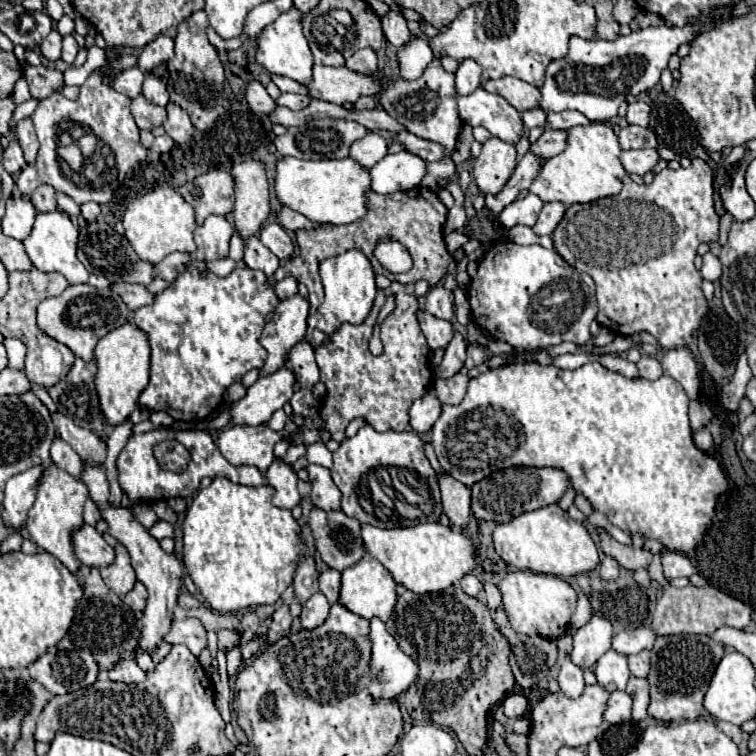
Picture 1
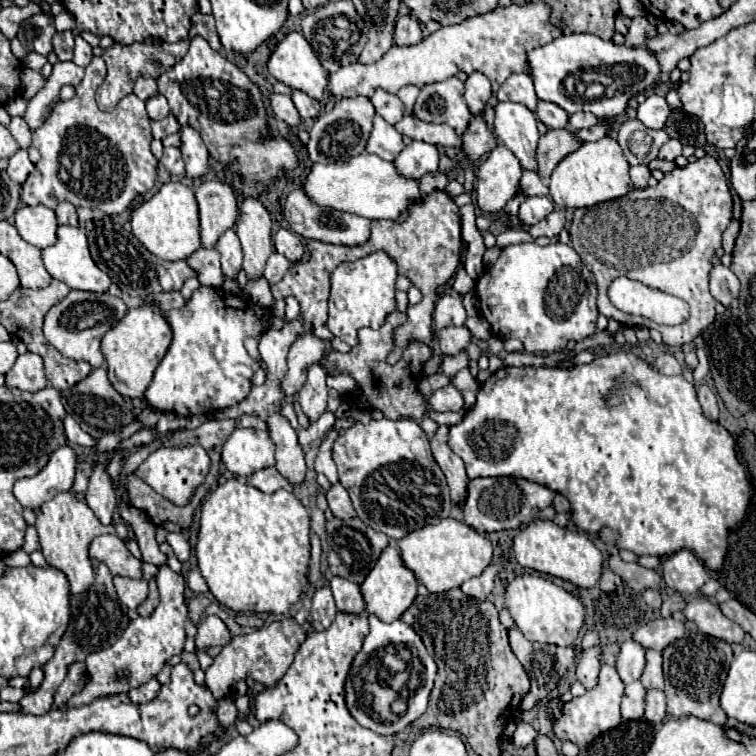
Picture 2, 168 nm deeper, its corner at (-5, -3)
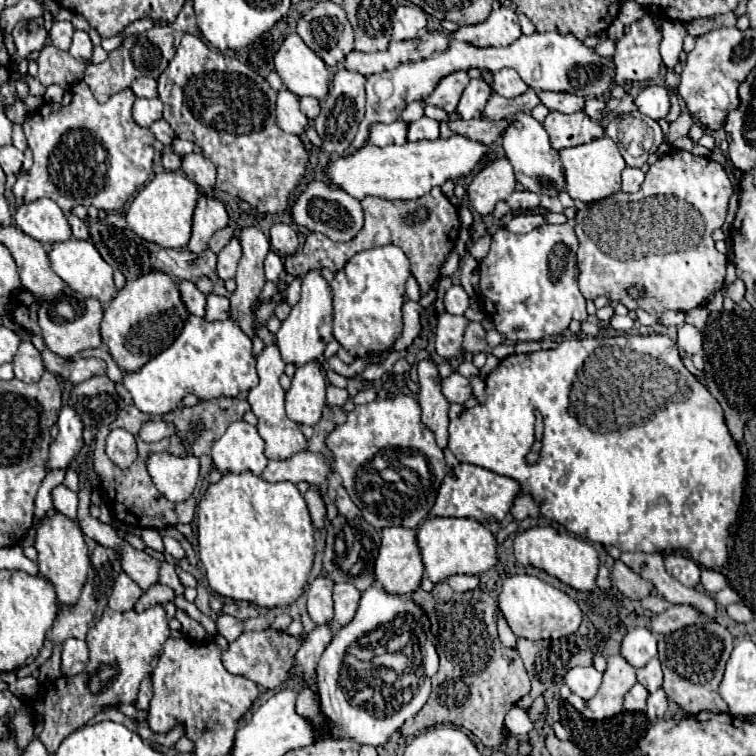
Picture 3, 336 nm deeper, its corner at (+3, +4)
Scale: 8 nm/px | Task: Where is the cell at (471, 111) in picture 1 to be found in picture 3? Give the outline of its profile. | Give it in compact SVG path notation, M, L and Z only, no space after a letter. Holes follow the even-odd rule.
M512 113L506 117L508 125L502 129L502 147L508 161L514 167L516 181L524 185L524 189L538 195L558 195L564 189L564 175L558 159L558 151L550 147L546 129L532 119L528 113Z

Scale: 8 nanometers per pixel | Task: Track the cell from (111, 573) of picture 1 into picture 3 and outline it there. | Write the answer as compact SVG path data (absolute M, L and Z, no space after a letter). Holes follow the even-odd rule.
M120 573L114 583L114 591L110 595L108 605L114 611L130 611L130 609L134 609L134 605L142 593L144 591L126 573Z

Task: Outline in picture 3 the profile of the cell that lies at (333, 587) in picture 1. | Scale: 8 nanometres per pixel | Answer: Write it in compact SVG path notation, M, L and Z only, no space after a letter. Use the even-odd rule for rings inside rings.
M334 583L332 593L334 593L332 595L334 597L334 621L338 621L340 625L350 623L358 607L360 591L354 589L354 585L350 583Z

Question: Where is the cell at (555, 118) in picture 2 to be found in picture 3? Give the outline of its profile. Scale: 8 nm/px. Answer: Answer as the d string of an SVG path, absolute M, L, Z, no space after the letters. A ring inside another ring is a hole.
M540 91L538 93L542 105L546 105L550 111L560 111L560 113L574 113L580 111L584 105L582 97L570 95L570 93L546 93Z

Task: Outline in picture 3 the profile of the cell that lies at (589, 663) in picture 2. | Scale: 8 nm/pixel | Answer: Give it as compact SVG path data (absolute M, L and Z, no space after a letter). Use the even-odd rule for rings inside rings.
M574 667L570 669L570 673L566 673L564 681L572 689L572 693L580 695L582 699L590 699L596 695L602 683L602 673L594 667Z

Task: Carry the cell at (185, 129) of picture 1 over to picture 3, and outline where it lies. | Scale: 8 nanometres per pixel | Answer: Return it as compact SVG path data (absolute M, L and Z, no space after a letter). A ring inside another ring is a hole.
M188 153L182 157L182 171L198 185L198 193L214 195L216 169L204 153Z

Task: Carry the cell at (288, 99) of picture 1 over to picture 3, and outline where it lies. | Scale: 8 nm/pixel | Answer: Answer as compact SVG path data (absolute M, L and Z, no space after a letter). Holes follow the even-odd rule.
M300 97L300 109L308 119L314 119L320 113L320 103L314 97Z

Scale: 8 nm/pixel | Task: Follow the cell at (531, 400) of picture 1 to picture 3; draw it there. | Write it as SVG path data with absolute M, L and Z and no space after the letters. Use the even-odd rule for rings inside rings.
M620 335L620 337L602 337L602 339L568 339L568 341L562 341L556 349L542 349L528 355L510 355L502 359L498 367L494 369L494 373L490 373L484 383L486 383L486 401L472 409L464 409L456 419L450 421L450 427L448 427L448 433L450 433L448 449L454 453L454 457L460 463L478 465L498 475L516 479L522 485L524 493L540 499L540 515L544 519L564 525L570 533L586 541L614 545L620 551L644 551L644 553L682 551L690 559L694 559L700 567L706 567L706 569L718 569L728 561L726 537L728 537L728 527L738 517L738 507L742 503L746 463L724 423L722 407L708 393L708 389L702 387L698 379L682 365L678 349L668 337ZM536 417L542 417L544 433L542 433L540 459L534 465L530 465L526 455L530 453L536 441L536 429L534 429Z

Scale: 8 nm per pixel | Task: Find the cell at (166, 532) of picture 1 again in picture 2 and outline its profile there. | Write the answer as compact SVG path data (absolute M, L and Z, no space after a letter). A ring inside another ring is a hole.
M172 532L172 534L168 534L168 538L166 538L166 542L172 546L172 550L174 550L174 554L176 554L176 558L180 560L180 562L186 562L188 558L190 558L190 544L188 544L188 540L178 532Z

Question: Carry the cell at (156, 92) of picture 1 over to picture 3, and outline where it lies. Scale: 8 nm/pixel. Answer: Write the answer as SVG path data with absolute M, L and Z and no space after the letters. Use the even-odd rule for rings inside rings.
M138 97L134 101L134 109L132 109L132 117L138 125L142 127L150 127L154 121L158 121L162 117L162 101L158 97L154 99L144 99Z

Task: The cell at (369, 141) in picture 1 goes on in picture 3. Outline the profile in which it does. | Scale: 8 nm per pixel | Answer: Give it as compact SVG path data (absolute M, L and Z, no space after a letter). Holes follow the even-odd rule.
M404 121L394 123L374 123L370 127L370 145L386 147L386 145L404 145L406 143L406 129L408 125Z

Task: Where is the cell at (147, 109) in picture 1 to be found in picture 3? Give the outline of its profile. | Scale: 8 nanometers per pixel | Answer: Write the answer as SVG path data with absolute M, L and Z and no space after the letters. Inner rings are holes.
M158 119L154 125L150 125L150 131L154 133L154 137L158 141L162 141L164 145L170 145L174 139L174 131L170 129L170 125L164 119Z

